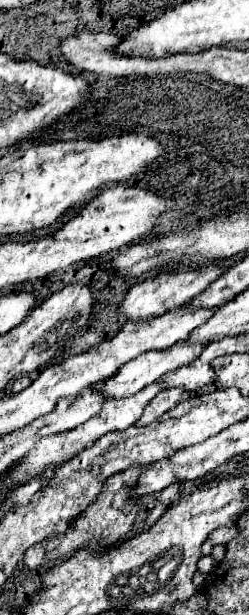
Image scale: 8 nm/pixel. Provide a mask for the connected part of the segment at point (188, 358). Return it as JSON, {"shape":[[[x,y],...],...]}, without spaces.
{"shape":[[[177,342],[173,344],[169,350],[151,350],[151,352],[145,352],[141,356],[137,356],[133,362],[127,362],[115,376],[111,376],[109,380],[105,380],[105,384],[101,384],[101,392],[109,398],[125,398],[125,396],[133,396],[137,394],[139,390],[143,390],[145,386],[157,382],[163,374],[167,372],[173,372],[173,370],[179,370],[181,366],[193,362],[205,348],[207,344],[205,342]]]}

